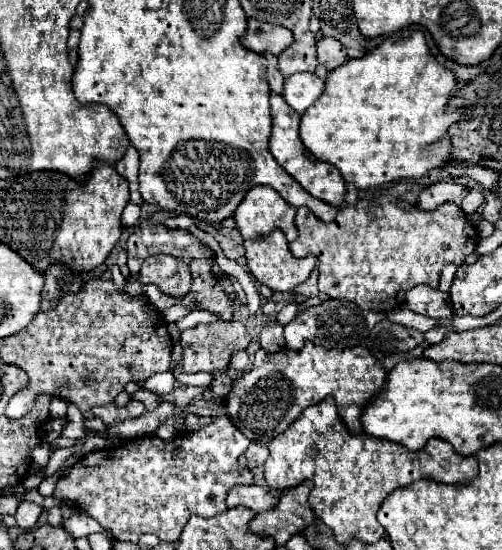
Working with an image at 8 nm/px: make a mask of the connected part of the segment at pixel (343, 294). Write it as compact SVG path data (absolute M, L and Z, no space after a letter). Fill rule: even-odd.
M393 198L393 204L383 204L381 200L359 200L355 208L343 208L333 222L321 222L309 208L301 206L297 210L295 224L299 228L299 238L289 244L293 256L301 258L315 254L319 258L319 292L329 298L351 300L363 310L395 310L405 302L405 292L417 284L429 284L437 288L441 270L447 264L463 264L465 256L477 246L477 230L471 226L465 212L453 204L445 202L437 210L421 210L415 204Z

